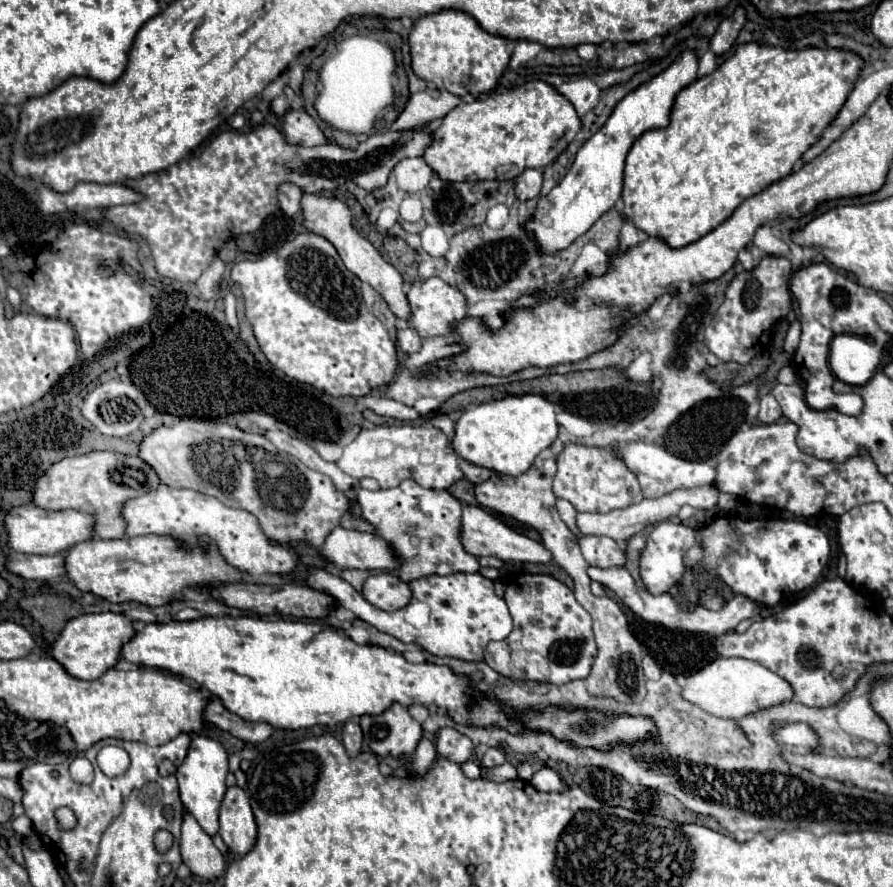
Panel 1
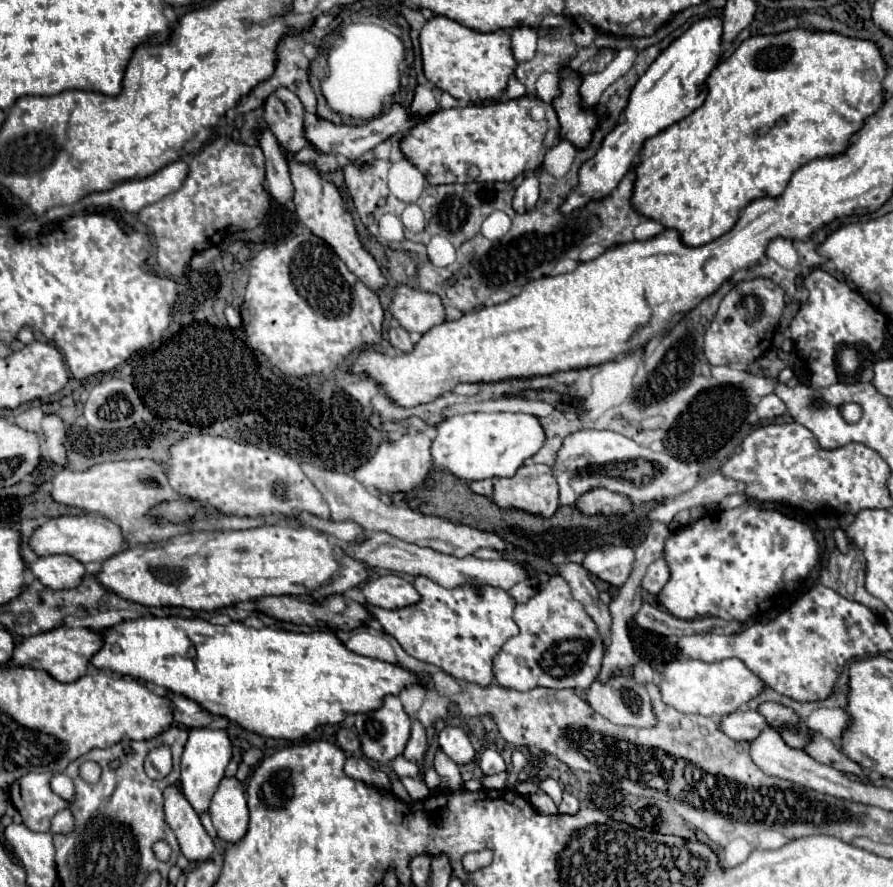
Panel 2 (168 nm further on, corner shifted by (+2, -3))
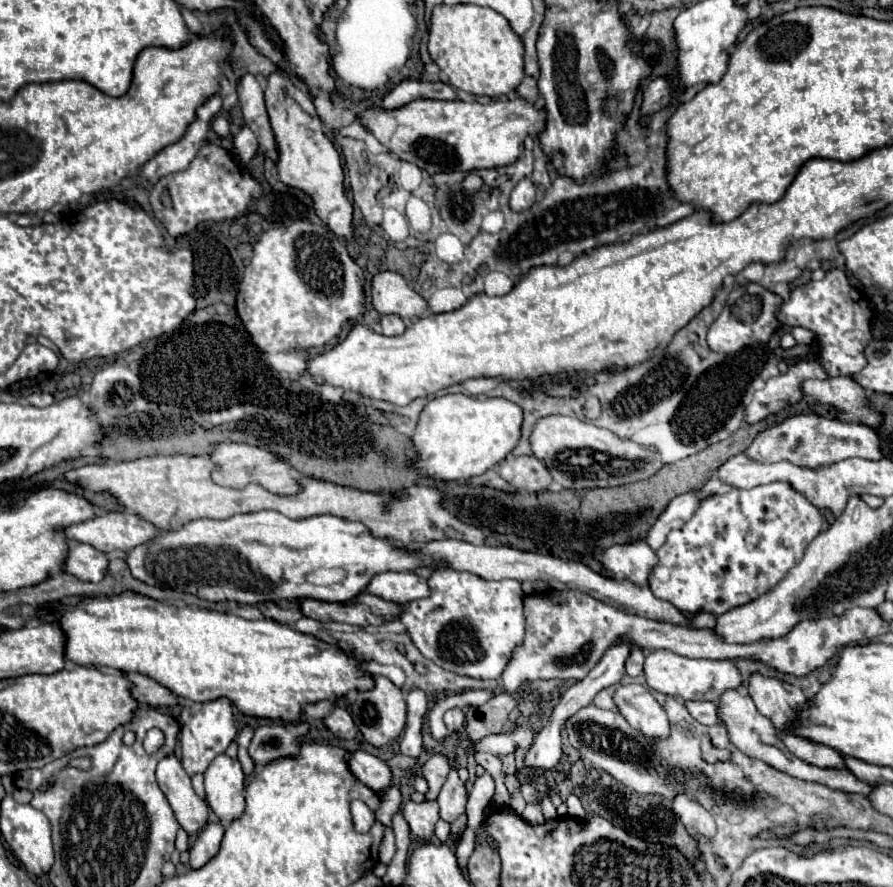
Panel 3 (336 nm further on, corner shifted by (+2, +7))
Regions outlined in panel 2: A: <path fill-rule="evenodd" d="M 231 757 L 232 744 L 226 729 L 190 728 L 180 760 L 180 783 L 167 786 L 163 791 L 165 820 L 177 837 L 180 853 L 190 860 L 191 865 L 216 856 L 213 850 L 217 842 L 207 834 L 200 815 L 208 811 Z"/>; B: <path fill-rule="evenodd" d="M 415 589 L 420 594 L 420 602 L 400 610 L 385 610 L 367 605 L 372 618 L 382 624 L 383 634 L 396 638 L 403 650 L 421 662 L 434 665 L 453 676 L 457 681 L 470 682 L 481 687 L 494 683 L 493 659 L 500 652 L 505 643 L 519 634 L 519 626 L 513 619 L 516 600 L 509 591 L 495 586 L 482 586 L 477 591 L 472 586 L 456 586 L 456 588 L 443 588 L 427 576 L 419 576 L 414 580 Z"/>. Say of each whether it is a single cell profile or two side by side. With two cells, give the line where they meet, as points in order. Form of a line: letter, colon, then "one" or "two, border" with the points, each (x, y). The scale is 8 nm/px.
A: two, border (179, 784), (182, 794), (188, 803), (200, 814)
B: one

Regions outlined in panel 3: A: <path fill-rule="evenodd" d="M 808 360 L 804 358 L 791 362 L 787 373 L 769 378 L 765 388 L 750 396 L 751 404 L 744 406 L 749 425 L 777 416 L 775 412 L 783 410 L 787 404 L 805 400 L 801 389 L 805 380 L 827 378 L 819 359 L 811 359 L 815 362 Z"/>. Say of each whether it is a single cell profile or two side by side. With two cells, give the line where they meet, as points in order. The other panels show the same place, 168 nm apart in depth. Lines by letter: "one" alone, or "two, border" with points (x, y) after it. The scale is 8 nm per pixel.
A: one

